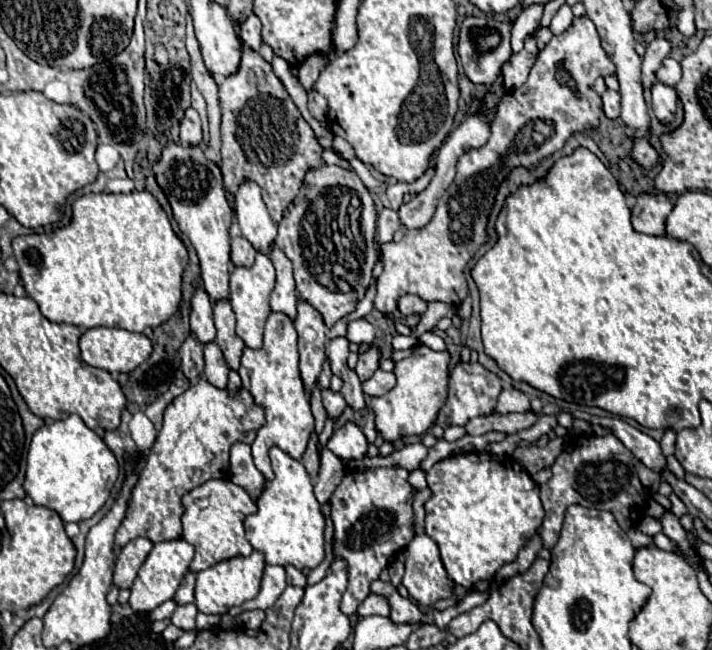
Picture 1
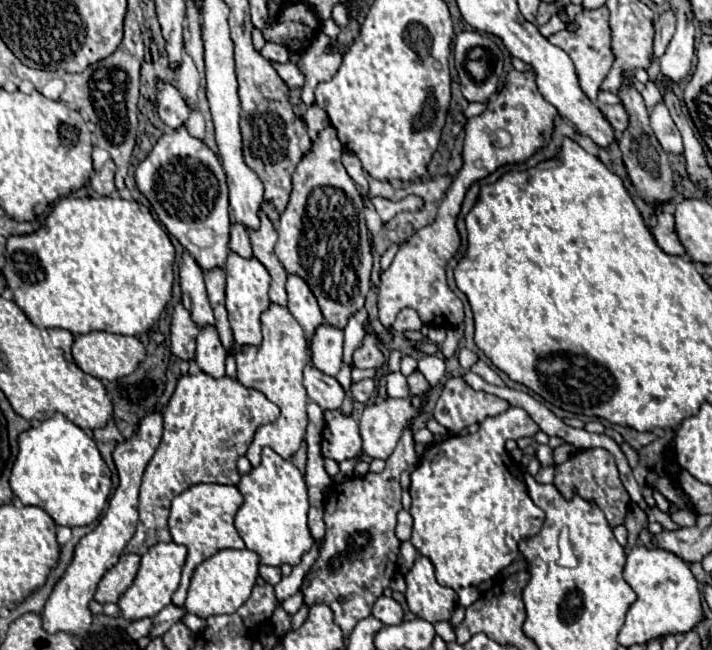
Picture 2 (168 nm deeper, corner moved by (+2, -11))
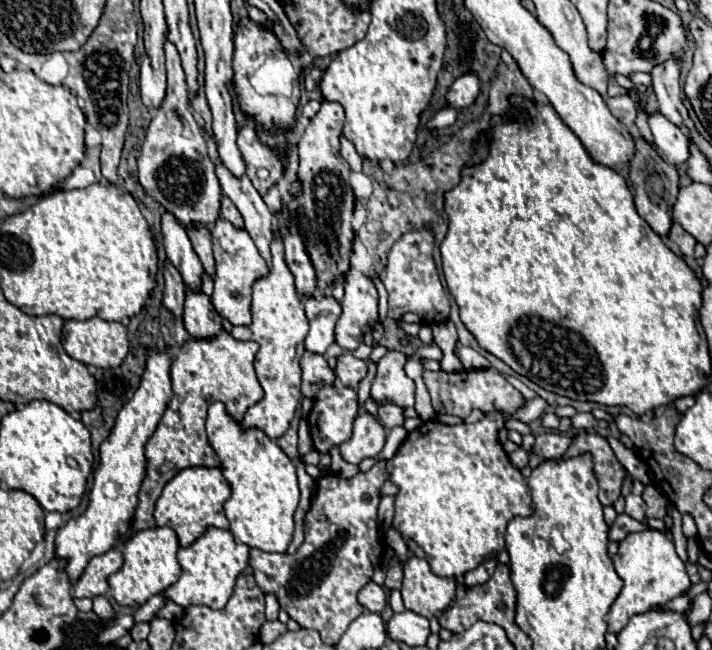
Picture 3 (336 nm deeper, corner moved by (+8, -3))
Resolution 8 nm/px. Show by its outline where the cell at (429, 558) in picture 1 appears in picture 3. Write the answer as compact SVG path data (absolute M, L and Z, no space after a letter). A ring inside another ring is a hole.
M410 556L404 564L404 582L400 592L406 610L426 618L440 618L454 604L456 582L452 578L432 574L424 558Z

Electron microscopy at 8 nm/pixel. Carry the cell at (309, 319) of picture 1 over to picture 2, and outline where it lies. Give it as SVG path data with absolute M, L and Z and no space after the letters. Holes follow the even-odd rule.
M288 274L286 292L288 292L288 304L286 304L288 310L298 320L298 324L302 324L306 336L310 338L310 332L314 332L314 328L318 328L318 324L324 322L324 316L312 290L300 276Z

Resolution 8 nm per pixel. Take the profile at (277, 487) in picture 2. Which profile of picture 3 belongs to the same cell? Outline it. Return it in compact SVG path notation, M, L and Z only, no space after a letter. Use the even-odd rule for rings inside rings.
M222 402L210 406L206 430L212 448L222 460L222 474L232 488L232 496L224 504L224 510L234 540L264 552L286 552L294 536L294 512L300 498L296 466L262 430L240 430L240 424L234 424L224 412Z

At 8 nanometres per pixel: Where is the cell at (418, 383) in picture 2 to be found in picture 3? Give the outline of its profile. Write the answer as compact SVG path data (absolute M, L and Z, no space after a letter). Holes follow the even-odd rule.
M360 412L354 420L352 438L340 444L340 454L346 462L358 464L360 460L372 456L376 458L386 444L386 428L380 420L372 420L368 412Z

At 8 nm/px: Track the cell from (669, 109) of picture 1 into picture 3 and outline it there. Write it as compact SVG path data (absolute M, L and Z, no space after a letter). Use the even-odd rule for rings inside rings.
M652 112L648 118L654 144L670 164L682 164L688 160L688 140L676 124L664 118L660 112Z

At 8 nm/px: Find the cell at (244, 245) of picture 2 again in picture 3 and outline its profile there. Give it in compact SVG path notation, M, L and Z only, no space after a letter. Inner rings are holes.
M222 198L222 208L220 208L220 216L224 218L224 220L228 220L234 228L244 228L244 222L242 222L242 216L240 216L240 212L236 210L236 206L232 204L232 200L230 198Z

